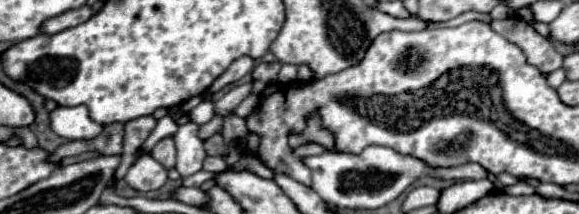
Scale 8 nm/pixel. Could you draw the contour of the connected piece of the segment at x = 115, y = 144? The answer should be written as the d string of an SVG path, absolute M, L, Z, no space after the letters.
M108 123L102 127L102 133L94 139L78 139L68 141L60 145L50 157L52 161L62 161L70 155L80 155L84 151L92 151L98 155L120 155L122 153L122 141L124 141L124 123Z

